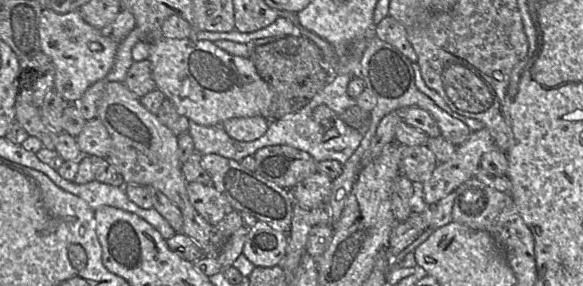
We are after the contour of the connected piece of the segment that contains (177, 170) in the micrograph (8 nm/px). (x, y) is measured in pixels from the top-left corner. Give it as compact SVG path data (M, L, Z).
M106 82L98 103L97 117L111 137L111 148L105 159L123 176L126 184L153 186L173 202L182 213L182 231L208 255L212 225L193 207L187 194L187 184L179 159L177 136L157 116L148 111L140 99L124 83Z

